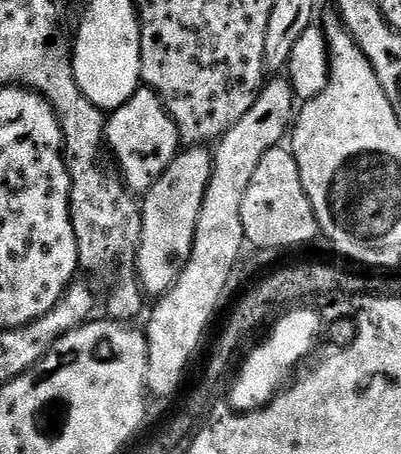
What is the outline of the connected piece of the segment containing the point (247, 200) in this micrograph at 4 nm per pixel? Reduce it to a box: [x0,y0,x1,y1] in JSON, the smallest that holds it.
[240,145,319,248]

